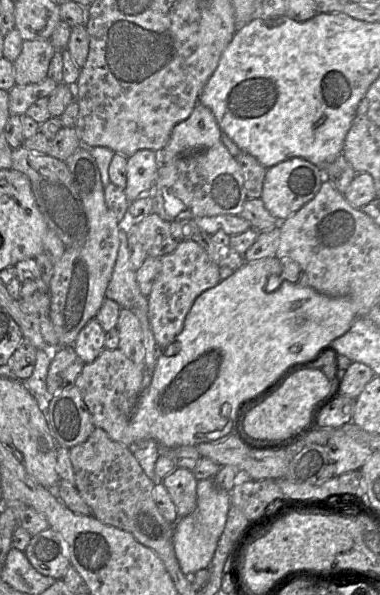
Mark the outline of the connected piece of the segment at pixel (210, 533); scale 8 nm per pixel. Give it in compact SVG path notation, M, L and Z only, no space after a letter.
M213 478L197 483L197 506L189 515L179 518L174 524L173 545L182 572L187 575L207 569L213 559L222 535L231 506L230 492L216 487Z

